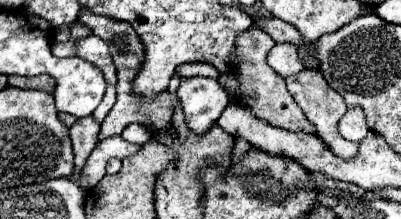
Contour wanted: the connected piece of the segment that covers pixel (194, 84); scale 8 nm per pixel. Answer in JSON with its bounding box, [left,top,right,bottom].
[182,76,229,134]

